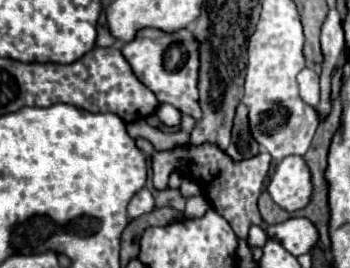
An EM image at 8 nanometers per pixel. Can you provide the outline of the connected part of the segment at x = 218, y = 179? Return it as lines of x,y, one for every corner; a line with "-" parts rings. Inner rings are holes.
137,138
135,142
145,154
153,156
153,184
155,184
155,188
161,190
167,186
169,174
173,172
173,168
177,168
177,166
187,168
187,174
201,186
203,196
213,206
213,210
217,214
221,214
231,224
233,232
239,238
247,240
249,228
255,224
255,216
259,216
257,194
261,194
263,178
267,176
267,170
271,166
271,156
267,154
267,150
259,152
255,158
249,158
247,162
231,162
231,158
227,158
225,152
221,152
217,146
211,146
211,144
183,146
183,148
175,148
169,152
157,152
143,138

